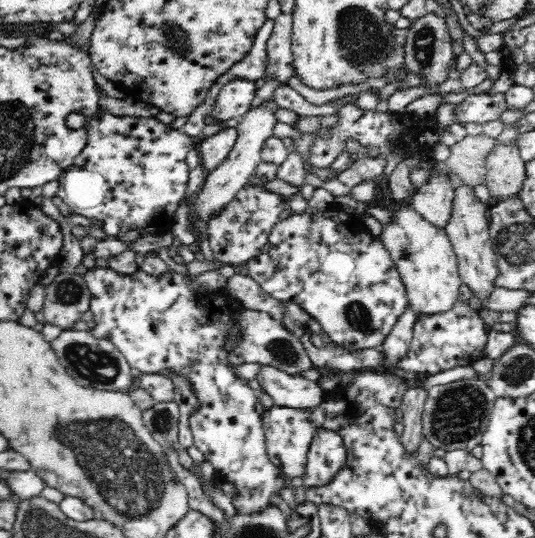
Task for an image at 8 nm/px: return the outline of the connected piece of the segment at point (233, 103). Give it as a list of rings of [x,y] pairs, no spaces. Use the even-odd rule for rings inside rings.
[[[242,77],[229,81],[218,94],[212,116],[218,121],[226,121],[235,116],[240,119],[248,112],[248,107],[256,95],[254,82]]]

